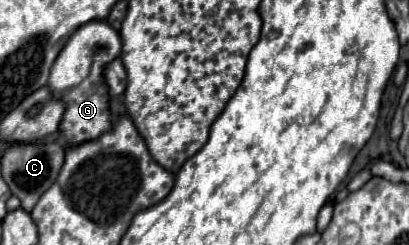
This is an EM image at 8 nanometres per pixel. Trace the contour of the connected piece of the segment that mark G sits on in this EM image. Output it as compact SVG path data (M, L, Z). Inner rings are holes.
M89 21L81 25L69 37L61 53L57 55L57 61L53 63L51 77L49 77L49 89L53 97L63 99L67 103L67 111L61 121L61 131L67 139L67 145L79 145L89 139L97 139L101 133L111 129L111 117L109 117L109 95L105 83L101 83L101 71L103 65L119 57L121 53L121 37L119 33L107 23L107 21Z

